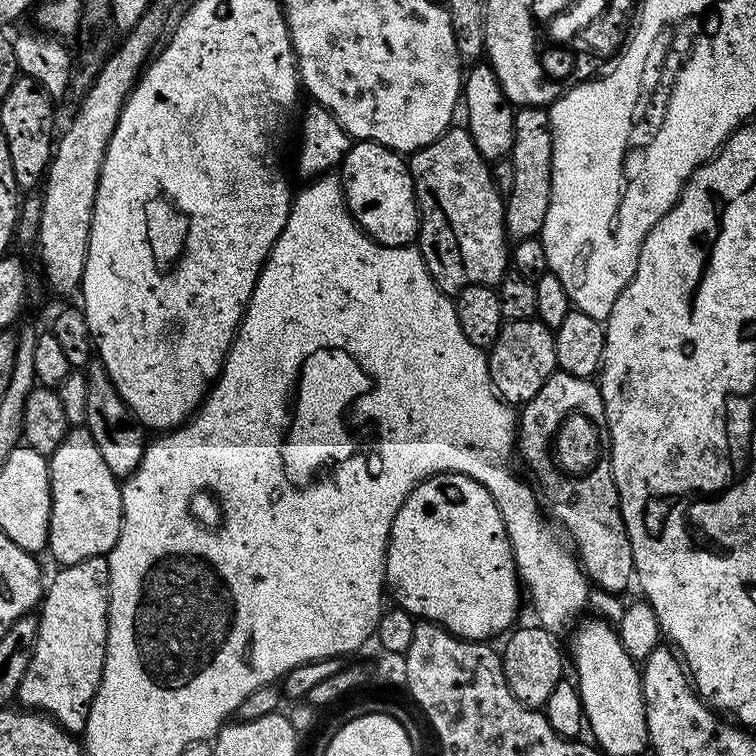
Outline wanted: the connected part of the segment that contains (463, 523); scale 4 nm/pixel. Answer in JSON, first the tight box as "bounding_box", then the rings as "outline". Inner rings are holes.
{"bounding_box":[386,472,522,641],"outline":[[[438,472],[424,480],[408,495],[392,523],[386,570],[387,591],[399,607],[420,620],[431,620],[463,640],[491,641],[491,636],[507,633],[517,623],[516,611],[522,600],[522,585],[516,574],[516,563],[494,498],[474,478],[457,472]]]}

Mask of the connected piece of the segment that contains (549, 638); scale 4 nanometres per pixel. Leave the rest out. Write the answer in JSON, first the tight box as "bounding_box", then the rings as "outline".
{"bounding_box":[500,626,566,709],"outline":[[[516,626],[507,633],[504,648],[500,652],[500,665],[506,678],[506,686],[510,686],[510,694],[518,698],[528,708],[543,709],[546,698],[550,698],[550,690],[558,686],[565,675],[566,656],[560,653],[560,644],[555,635],[547,628],[533,626],[520,628]]]}

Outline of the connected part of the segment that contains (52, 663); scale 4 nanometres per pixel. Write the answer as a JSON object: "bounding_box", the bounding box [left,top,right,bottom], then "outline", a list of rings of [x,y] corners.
{"bounding_box":[18,557,108,734],"outline":[[[108,557],[86,558],[86,562],[63,565],[59,571],[49,584],[47,581],[38,608],[37,640],[29,668],[22,676],[18,700],[25,709],[42,712],[66,731],[80,734],[86,726],[106,658]]]}

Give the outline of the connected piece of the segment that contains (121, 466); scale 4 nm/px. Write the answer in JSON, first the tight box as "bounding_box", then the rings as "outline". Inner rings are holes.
{"bounding_box":[83,358,146,478],"outline":[[[96,358],[89,363],[84,378],[84,416],[83,427],[94,434],[94,442],[98,442],[98,451],[110,466],[110,474],[117,478],[127,478],[134,474],[134,470],[142,462],[146,447],[146,429],[138,417],[132,413],[130,406],[122,402],[122,394],[110,382],[110,374],[100,359]]]}

